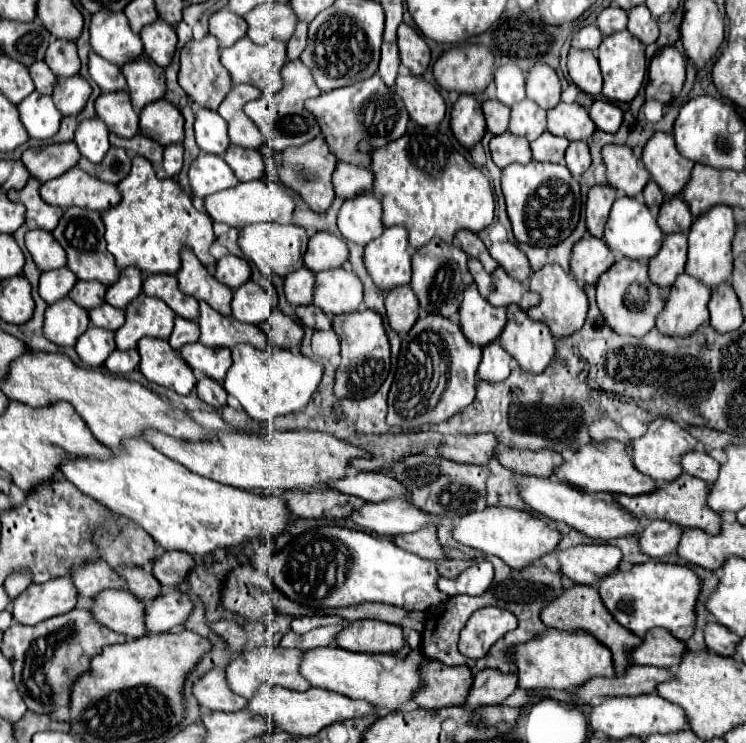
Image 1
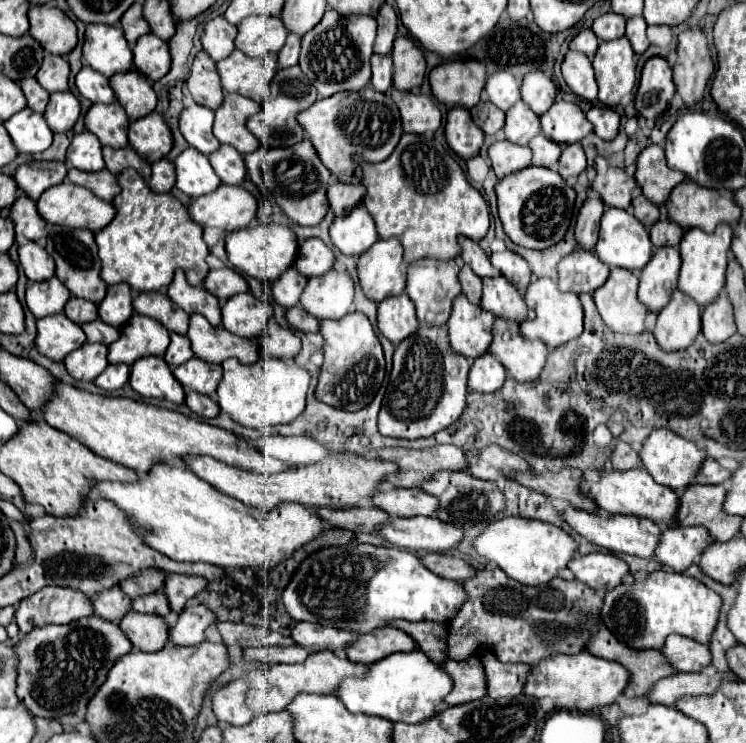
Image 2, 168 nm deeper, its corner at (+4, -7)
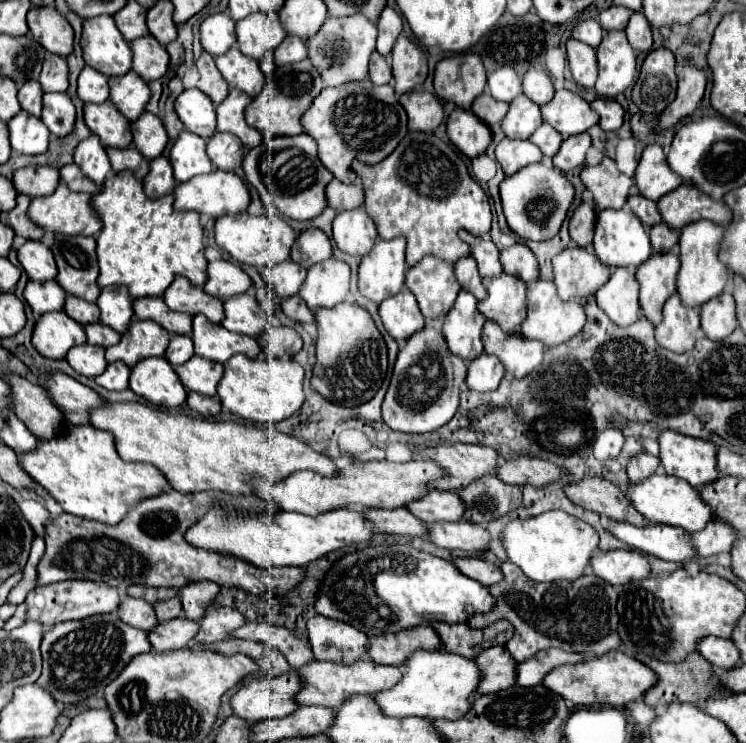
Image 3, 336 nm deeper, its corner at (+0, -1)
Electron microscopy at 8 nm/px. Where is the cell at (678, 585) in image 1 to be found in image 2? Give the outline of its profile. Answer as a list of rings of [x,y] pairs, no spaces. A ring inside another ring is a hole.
[[[658,570],[648,574],[644,582],[634,582],[632,588],[618,586],[610,590],[604,598],[602,622],[620,642],[634,650],[660,650],[668,634],[680,634],[708,644],[718,624],[720,608],[722,598],[700,580],[674,570]]]

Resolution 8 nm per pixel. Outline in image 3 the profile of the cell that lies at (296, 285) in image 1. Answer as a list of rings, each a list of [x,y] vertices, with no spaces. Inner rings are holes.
[[[288,260],[282,264],[276,264],[272,268],[266,268],[262,272],[266,284],[280,296],[280,298],[288,298],[288,296],[296,296],[300,286],[304,284],[306,278],[306,268],[302,268],[300,264]]]

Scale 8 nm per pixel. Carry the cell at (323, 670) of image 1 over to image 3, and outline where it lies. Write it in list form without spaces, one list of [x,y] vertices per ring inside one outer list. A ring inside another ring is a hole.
[[[416,650],[400,666],[402,678],[392,690],[372,694],[372,700],[388,716],[420,716],[428,720],[446,718],[456,720],[470,710],[470,694],[476,690],[480,670],[474,660],[444,652],[444,650]]]

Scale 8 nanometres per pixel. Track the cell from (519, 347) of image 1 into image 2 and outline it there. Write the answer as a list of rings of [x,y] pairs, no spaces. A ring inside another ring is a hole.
[[[502,318],[494,320],[492,344],[488,352],[512,374],[518,382],[532,382],[540,376],[548,348],[540,340],[528,340],[520,334],[518,324]]]

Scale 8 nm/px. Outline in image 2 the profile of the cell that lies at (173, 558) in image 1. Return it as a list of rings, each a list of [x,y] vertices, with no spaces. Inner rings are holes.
[[[168,574],[166,578],[166,586],[164,592],[170,600],[170,608],[172,612],[180,614],[182,608],[186,606],[186,602],[190,598],[194,598],[196,594],[200,594],[206,588],[206,580],[200,576],[186,576],[186,574]]]

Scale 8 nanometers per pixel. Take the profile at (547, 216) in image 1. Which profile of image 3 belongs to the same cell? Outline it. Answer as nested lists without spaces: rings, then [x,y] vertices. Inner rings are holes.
[[[536,162],[504,178],[500,182],[500,198],[504,216],[514,234],[518,234],[524,240],[550,240],[558,234],[568,214],[568,208],[574,200],[574,186],[554,166]]]

